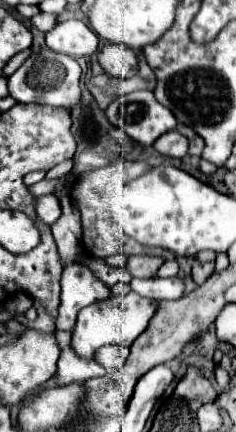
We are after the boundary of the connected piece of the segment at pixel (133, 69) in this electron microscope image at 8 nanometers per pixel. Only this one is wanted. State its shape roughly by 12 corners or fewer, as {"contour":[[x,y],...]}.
{"contour":[[105,44],[99,64],[109,76],[131,78],[139,72],[135,54]]}

